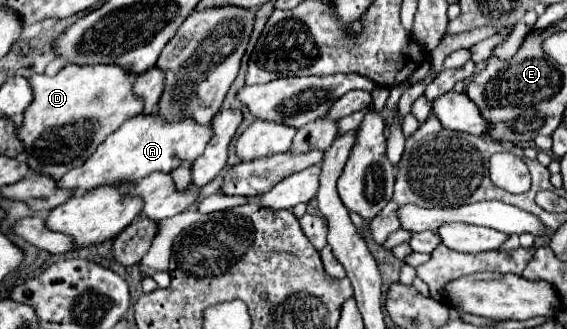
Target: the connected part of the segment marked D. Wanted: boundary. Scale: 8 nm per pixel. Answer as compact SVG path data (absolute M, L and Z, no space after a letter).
M69 64L53 78L45 74L31 76L35 100L25 110L25 118L17 130L23 140L29 166L45 176L59 180L69 168L81 166L105 136L113 134L127 118L141 112L143 104L133 96L133 76L121 66Z

